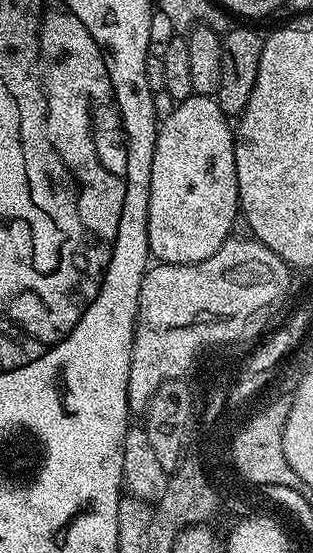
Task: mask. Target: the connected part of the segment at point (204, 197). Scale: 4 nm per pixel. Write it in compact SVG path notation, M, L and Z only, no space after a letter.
M193 94L190 99L182 99L174 107L177 108L166 119L164 116L163 122L157 128L157 140L155 141L155 149L153 150L153 164L151 165L151 177L149 178L149 220L147 221L147 229L149 230L149 250L154 260L163 263L188 265L188 263L207 261L207 257L211 257L211 253L218 251L226 239L232 236L233 222L237 220L239 214L237 174L235 173L235 149L233 148L235 131L231 126L230 120L219 109L216 98Z

